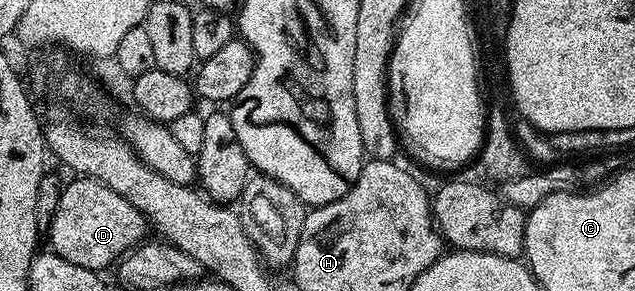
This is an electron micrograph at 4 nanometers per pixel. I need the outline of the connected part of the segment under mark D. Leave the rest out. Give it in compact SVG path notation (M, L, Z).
M78 176L77 181L66 184L59 195L59 207L47 230L48 248L58 253L67 263L102 271L116 266L125 254L130 253L136 245L146 240L151 226L145 214L135 211L123 195L115 195L111 187L92 181L90 177Z

